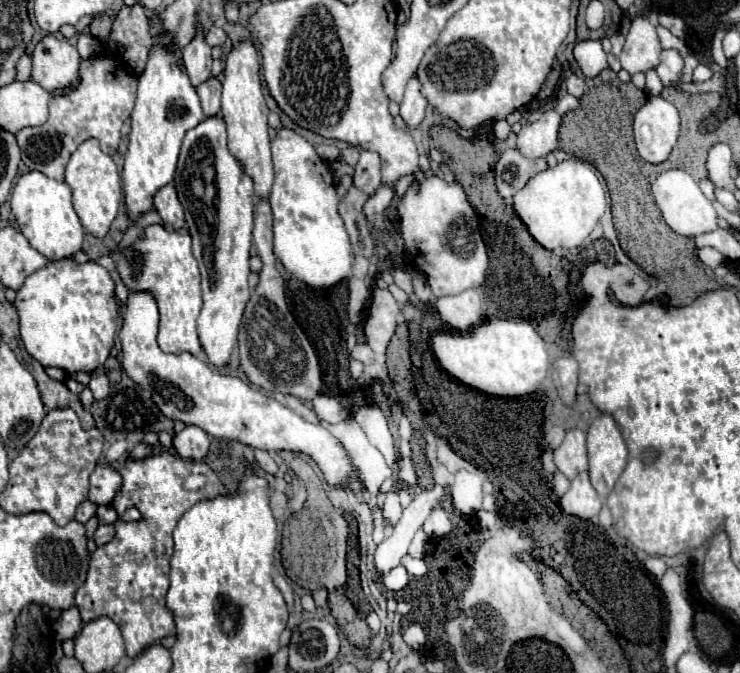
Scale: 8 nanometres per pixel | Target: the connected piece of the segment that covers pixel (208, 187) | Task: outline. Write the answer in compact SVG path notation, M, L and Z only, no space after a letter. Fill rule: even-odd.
M220 116L206 118L194 130L186 132L174 186L180 190L180 200L186 212L186 224L192 236L192 250L202 274L204 308L198 316L198 338L206 352L208 364L224 368L236 348L238 328L246 302L250 298L250 247L252 244L252 180L242 172L240 164L228 152L226 126ZM178 180L184 182L178 182Z

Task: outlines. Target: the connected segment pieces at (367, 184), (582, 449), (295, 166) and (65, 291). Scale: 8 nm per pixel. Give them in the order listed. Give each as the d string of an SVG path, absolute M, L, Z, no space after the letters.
M370 150L360 152L360 160L354 166L354 186L364 188L364 192L374 194L380 182L380 156Z
M578 428L568 430L560 448L554 450L554 462L566 478L576 478L580 472L588 470L586 454L586 434Z
M280 128L272 140L272 162L274 162L274 186L270 194L270 206L274 214L274 254L284 268L300 282L310 288L332 288L346 280L352 272L352 246L348 232L338 214L338 196L334 190L334 178L330 166L316 154L314 146L298 136L294 130Z
M56 260L28 276L18 290L16 310L20 316L20 336L28 354L42 366L56 366L64 372L92 372L104 366L116 336L118 306L114 282L106 268L96 262L76 264Z

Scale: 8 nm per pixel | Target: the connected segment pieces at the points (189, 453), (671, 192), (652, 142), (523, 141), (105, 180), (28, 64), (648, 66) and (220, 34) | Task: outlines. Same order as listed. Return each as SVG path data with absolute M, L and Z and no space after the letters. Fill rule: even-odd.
M186 426L182 432L172 436L172 446L180 458L186 460L202 460L208 454L208 434L202 428Z
M668 170L656 178L652 184L652 192L656 198L658 208L662 210L662 216L666 224L682 236L698 236L712 230L718 230L718 212L714 210L712 202L706 200L700 186L694 182L694 178L684 170Z
M650 96L634 116L634 140L638 154L652 164L664 162L680 136L680 116L672 102Z
M548 110L538 122L522 126L522 130L518 132L518 150L526 158L546 158L558 148L560 120L560 114Z
M88 138L86 142L82 142L76 152L72 154L68 168L66 168L66 182L72 188L74 194L74 208L76 214L82 222L82 226L86 228L86 232L90 232L96 238L104 238L106 232L110 230L112 220L118 214L118 206L120 206L120 174L118 168L114 164L114 160L104 154L100 150L100 142L96 138Z
M26 52L20 58L20 62L18 62L18 76L16 76L16 80L28 80L30 72L32 72L32 60L30 60L30 54Z
M644 12L632 20L626 44L620 54L620 64L630 76L636 72L646 74L660 64L660 52L662 48L658 44L654 20L650 12Z
M212 26L212 28L206 32L206 42L208 42L210 46L222 46L224 40L226 40L226 32L224 32L222 28Z

